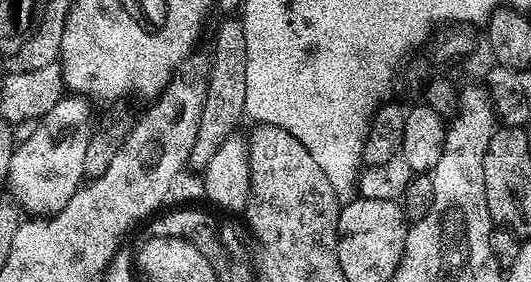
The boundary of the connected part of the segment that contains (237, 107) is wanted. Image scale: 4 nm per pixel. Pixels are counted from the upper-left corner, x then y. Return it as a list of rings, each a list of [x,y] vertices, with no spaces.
[[[225,19],[217,28],[213,42],[213,56],[209,58],[209,74],[205,86],[203,111],[199,118],[199,131],[192,147],[190,163],[203,168],[211,155],[228,136],[232,135],[245,116],[247,96],[247,48],[246,35],[240,19]]]

